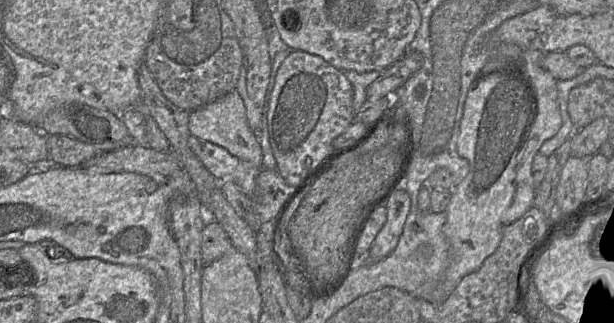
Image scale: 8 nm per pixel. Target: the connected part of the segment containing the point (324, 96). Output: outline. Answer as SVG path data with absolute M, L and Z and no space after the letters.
M292 50L280 65L269 100L267 126L270 146L276 160L276 169L293 189L299 186L313 169L338 151L333 150L332 141L355 120L352 107L353 96L353 86L344 72L320 56Z

